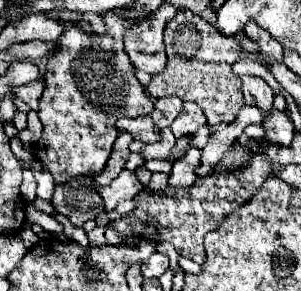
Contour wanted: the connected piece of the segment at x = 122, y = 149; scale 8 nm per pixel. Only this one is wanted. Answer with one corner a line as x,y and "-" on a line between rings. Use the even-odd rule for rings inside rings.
120,133
120,135
118,135
118,141
114,143
112,155
110,155
106,167
102,169
102,173
98,173
96,183
100,183
100,185
110,185
112,179
118,177
118,173
124,169
126,159
128,159
128,155
130,155
130,151
128,151
128,145
130,145
130,143
132,143
132,135
130,135
130,133

